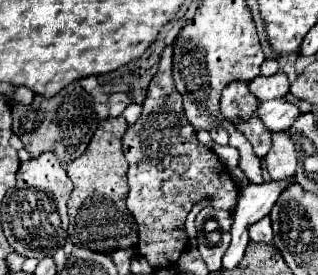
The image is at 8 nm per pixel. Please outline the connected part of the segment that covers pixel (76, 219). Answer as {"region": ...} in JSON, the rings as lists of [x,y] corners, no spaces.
{"region":[[[109,117],[99,123],[85,155],[67,163],[65,169],[73,181],[73,193],[69,197],[69,237],[77,247],[91,251],[127,249],[137,245],[137,223],[125,207],[127,199],[127,161],[121,149],[121,137],[127,129],[123,117]]]}

